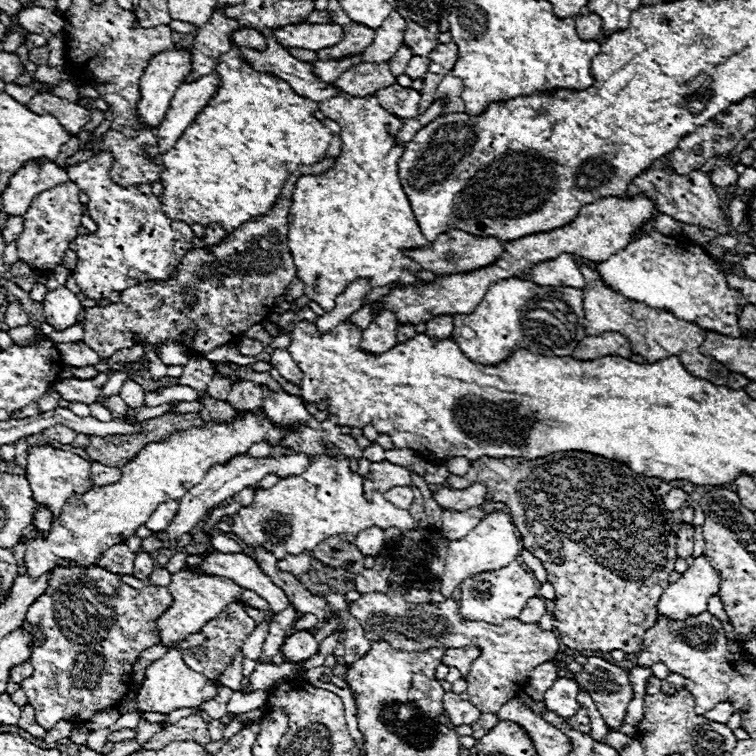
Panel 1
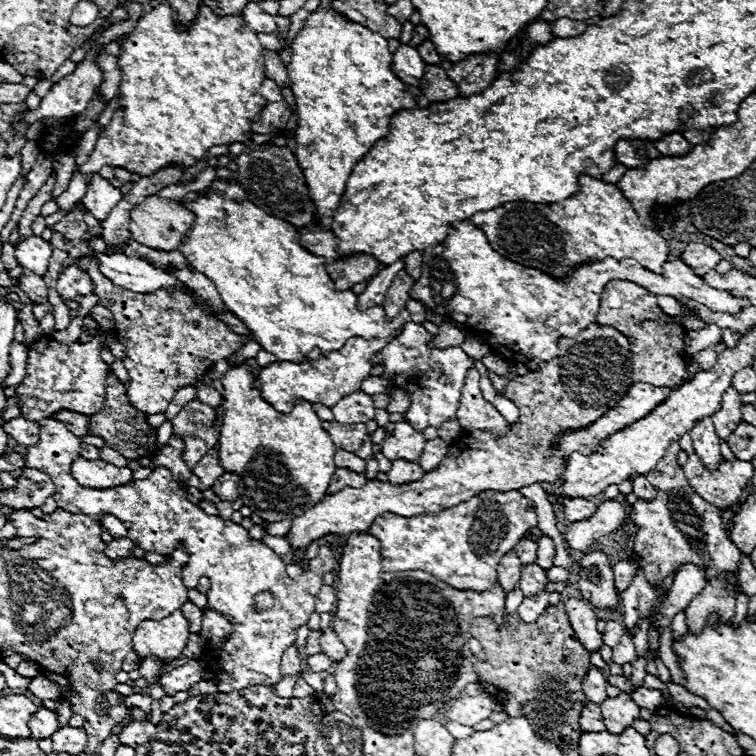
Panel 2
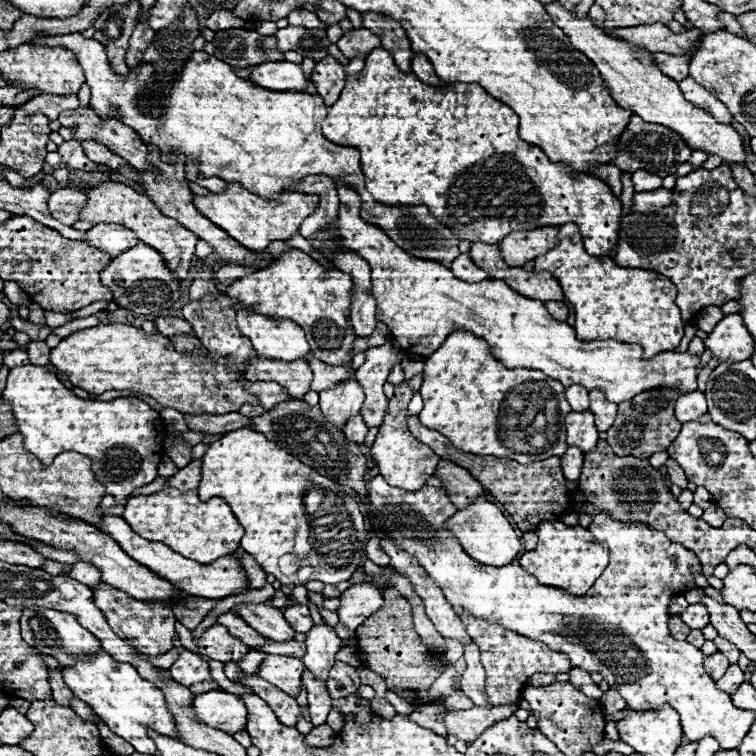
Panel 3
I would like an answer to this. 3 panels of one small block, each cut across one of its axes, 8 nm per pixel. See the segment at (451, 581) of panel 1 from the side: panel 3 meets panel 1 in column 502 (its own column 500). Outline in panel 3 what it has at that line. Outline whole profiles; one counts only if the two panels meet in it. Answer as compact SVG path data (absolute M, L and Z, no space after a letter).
M476 498L470 502L470 506L456 510L454 516L450 516L444 522L444 528L448 528L458 538L464 552L468 552L468 556L472 556L480 564L504 566L504 564L512 562L516 558L516 554L522 550L522 542L516 536L508 518L496 508L496 504L492 504L484 498Z

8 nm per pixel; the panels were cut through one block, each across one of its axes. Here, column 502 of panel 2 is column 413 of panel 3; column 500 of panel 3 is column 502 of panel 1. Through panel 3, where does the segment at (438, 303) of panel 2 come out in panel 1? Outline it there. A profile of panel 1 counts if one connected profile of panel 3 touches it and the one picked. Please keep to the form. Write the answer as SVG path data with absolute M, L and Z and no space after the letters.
M500 280L488 288L484 300L478 304L476 312L472 316L452 316L454 318L454 342L460 346L466 358L480 364L500 364L504 362L510 352L524 348L534 354L542 356L572 356L574 348L580 344L580 340L586 336L582 326L582 290L568 288L568 286L538 286L530 280Z

